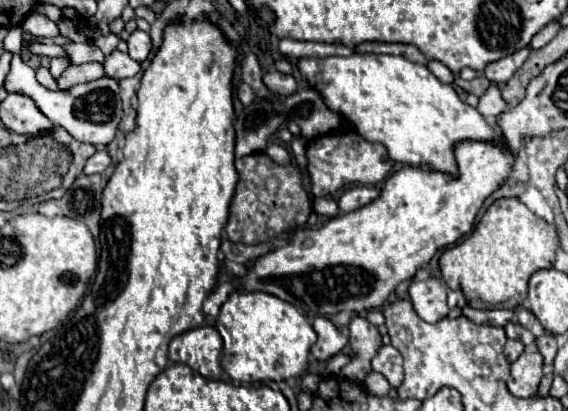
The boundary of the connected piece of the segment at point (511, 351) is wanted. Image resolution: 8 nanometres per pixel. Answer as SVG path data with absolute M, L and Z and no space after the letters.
M507 339L507 343L505 343L505 357L513 363L521 353L525 351L525 347L523 347L523 343L521 341L513 341L513 339Z

